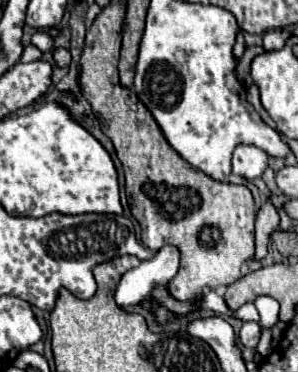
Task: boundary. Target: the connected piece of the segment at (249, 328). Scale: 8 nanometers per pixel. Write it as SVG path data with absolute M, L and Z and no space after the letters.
M245 322L241 332L239 332L239 338L241 338L241 344L247 346L247 348L257 348L257 342L259 342L259 336L261 336L261 324L259 322Z

